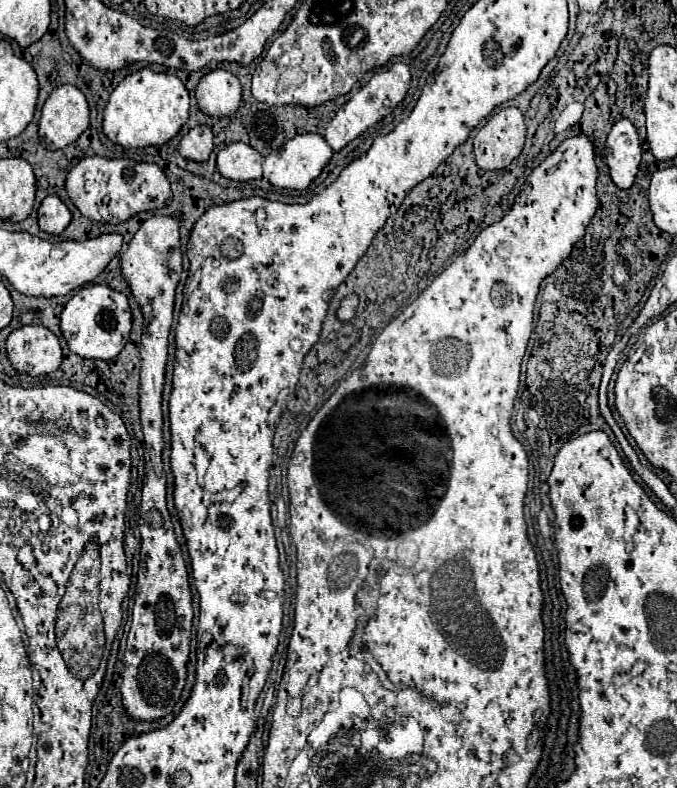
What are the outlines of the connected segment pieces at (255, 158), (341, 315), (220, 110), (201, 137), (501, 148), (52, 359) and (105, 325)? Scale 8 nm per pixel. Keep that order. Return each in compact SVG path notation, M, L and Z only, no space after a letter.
M243 142L229 144L217 154L219 174L223 178L237 182L261 178L261 164L263 164L263 156Z
M355 294L347 296L347 298L341 302L341 308L337 310L337 318L339 318L339 320L343 320L343 322L351 320L351 318L353 318L353 314L355 314L357 304L359 304L359 300L357 300L357 296L355 296Z
M217 68L201 78L195 90L195 98L197 106L207 116L231 116L241 104L241 84L231 72Z
M195 126L191 128L181 144L179 144L179 152L183 158L187 160L195 160L195 162L205 162L209 158L209 154L213 152L213 134L209 126Z
M505 108L477 130L473 152L481 170L493 172L509 166L523 150L525 122L517 108Z
M21 326L7 336L7 358L21 374L51 374L61 364L59 338L45 326Z
M87 284L65 304L59 326L73 354L91 360L111 360L129 340L131 308L127 296L111 290L105 284Z

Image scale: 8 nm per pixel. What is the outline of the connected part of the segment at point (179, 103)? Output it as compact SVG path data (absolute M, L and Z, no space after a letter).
M143 68L121 80L109 96L109 102L103 112L103 132L111 142L121 144L125 148L159 146L177 136L187 118L189 92L185 84L173 74Z

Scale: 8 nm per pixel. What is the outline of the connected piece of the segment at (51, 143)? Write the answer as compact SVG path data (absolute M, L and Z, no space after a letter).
M63 84L55 88L41 108L39 140L47 150L61 150L89 126L89 106L79 88Z

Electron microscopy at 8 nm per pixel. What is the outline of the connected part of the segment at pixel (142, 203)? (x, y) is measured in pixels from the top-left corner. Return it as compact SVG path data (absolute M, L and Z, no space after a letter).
M91 156L91 158L79 160L67 174L65 190L71 198L71 202L79 208L79 212L83 216L87 216L89 220L95 220L95 222L103 222L103 224L121 224L121 222L129 220L131 216L135 216L139 212L163 208L171 200L169 180L157 164L145 164L145 162L137 164L137 162L127 160L127 158L107 160L107 158L101 158L101 156Z

